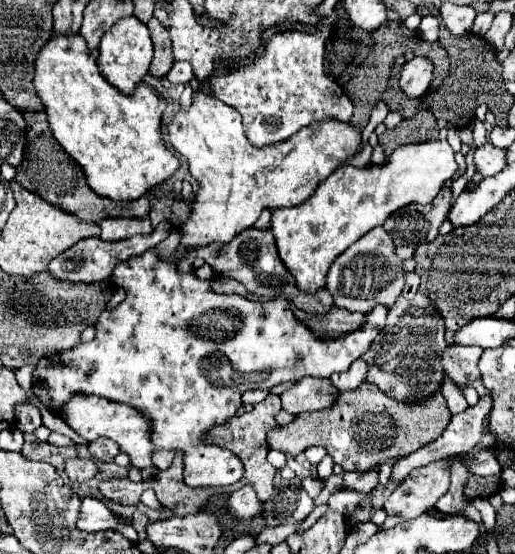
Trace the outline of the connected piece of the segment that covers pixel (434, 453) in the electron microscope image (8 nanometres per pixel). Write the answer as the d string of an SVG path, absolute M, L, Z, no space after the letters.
M484 395L484 397L480 397L480 401L478 401L474 407L468 407L466 411L462 411L462 413L458 413L458 415L452 415L448 427L444 429L444 433L442 433L438 439L434 439L432 443L428 443L426 447L418 449L418 451L414 451L414 453L402 457L402 459L394 465L392 479L402 481L402 479L404 479L412 469L416 469L416 467L426 467L426 465L430 465L430 463L434 463L434 461L438 461L438 459L454 457L454 455L458 455L458 453L466 453L466 451L470 451L470 449L474 449L474 447L490 449L490 447L494 445L494 433L492 433L492 431L488 429L488 425L486 425L486 419L488 419L490 409L492 409L492 395Z

